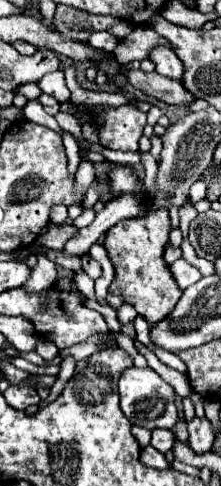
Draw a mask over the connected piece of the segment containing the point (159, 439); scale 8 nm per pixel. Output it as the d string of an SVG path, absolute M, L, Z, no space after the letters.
M153 430L153 438L151 438L153 448L167 454L173 448L173 444L175 444L175 436L171 430Z

